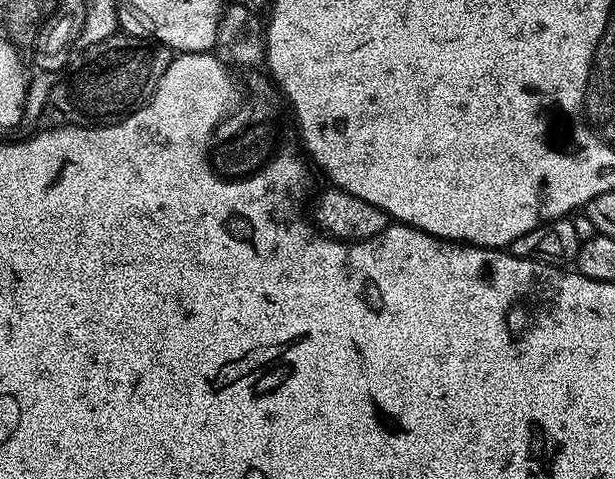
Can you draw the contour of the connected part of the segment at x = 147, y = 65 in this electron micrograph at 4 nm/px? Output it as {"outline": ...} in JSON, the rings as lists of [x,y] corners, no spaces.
{"outline":[[[140,36],[100,38],[69,59],[59,73],[60,81],[51,85],[50,97],[51,107],[56,107],[65,125],[100,128],[104,124],[119,124],[152,99],[174,53],[165,44]]]}

